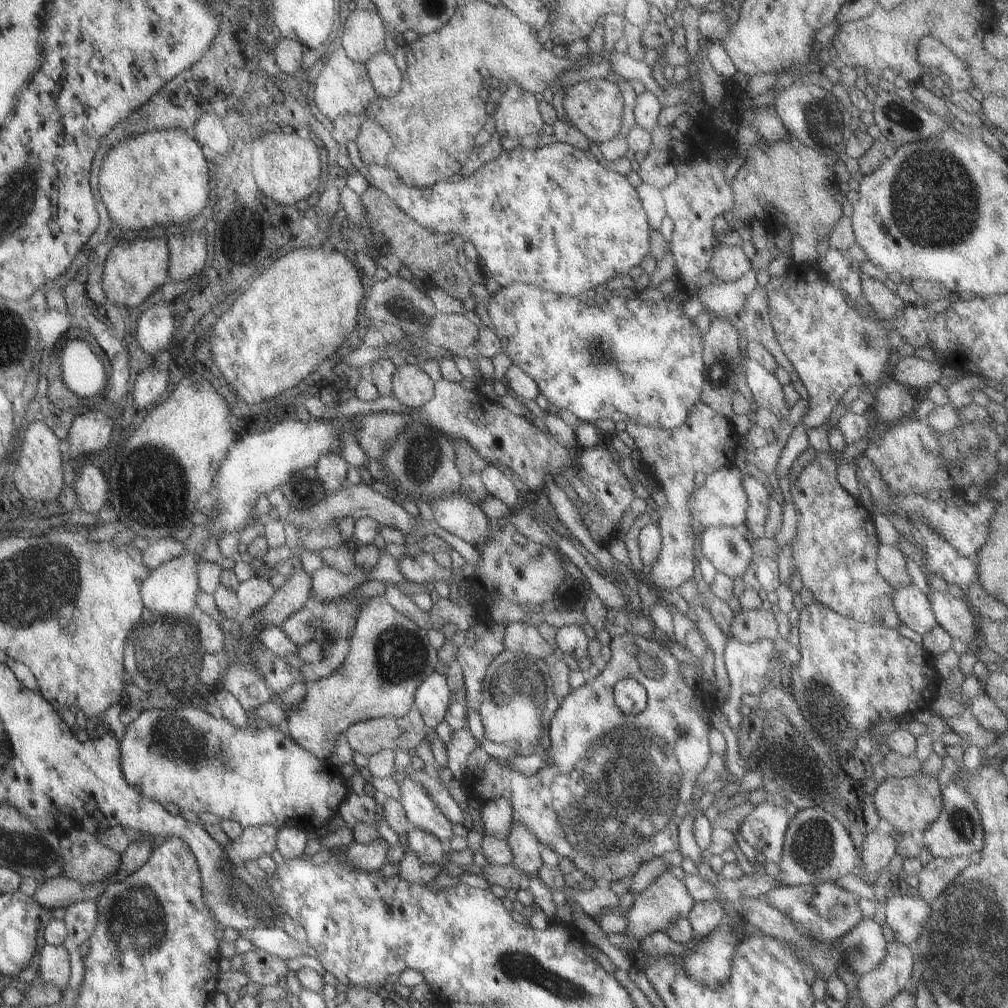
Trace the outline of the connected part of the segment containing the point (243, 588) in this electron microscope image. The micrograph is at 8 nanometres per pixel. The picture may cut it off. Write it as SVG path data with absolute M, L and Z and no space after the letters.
M253 575L247 580L241 581L234 592L238 604L254 613L269 602L269 599L273 596L274 588L266 578Z

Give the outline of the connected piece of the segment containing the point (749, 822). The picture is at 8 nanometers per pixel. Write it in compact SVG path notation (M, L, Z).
M763 801L753 807L753 810L739 824L741 838L763 855L765 862L779 862L783 837L790 820L789 812L783 806Z

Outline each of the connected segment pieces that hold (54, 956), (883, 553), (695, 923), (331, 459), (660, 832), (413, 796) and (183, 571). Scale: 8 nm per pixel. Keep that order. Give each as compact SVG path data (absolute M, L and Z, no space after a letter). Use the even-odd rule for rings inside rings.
M43 943L39 948L39 966L37 975L43 984L53 984L59 990L65 990L70 974L67 950L63 945Z
M878 542L875 562L879 576L893 590L899 585L911 584L911 578L905 569L904 554L897 547Z
M716 900L695 901L693 908L687 912L687 922L691 927L693 938L705 938L721 922L723 909Z
M327 452L317 460L314 466L317 484L326 495L337 492L345 486L345 471L348 464L341 458L340 452Z
M625 632L625 634L621 634L621 636L611 637L608 649L611 654L603 670L601 670L601 672L599 671L597 676L593 678L590 677L588 681L585 681L579 688L571 689L561 699L561 702L558 702L558 707L546 726L550 744L545 748L546 758L543 768L539 768L539 770L533 772L533 774L519 776L518 772L502 767L497 764L495 760L490 759L485 762L485 766L482 768L483 773L477 776L477 780L465 774L465 777L459 780L459 786L461 790L465 792L467 800L473 799L480 803L489 802L489 800L493 800L493 798L505 798L505 800L509 800L512 808L512 822L523 824L525 828L529 828L529 832L531 832L541 844L547 846L549 850L553 850L560 858L568 858L574 865L574 868L576 868L577 876L589 877L593 882L599 880L599 878L603 878L609 882L613 882L614 880L620 883L623 879L629 879L632 874L635 874L637 869L644 862L649 862L649 860L659 857L666 857L666 855L673 852L673 850L677 850L677 825L681 818L683 818L686 806L690 801L691 790L693 790L694 787L693 784L695 784L699 772L705 768L707 760L711 757L711 750L707 742L708 720L704 715L701 716L697 711L695 712L693 708L691 708L692 703L698 699L698 692L694 692L683 682L683 678L681 678L681 674L679 674L679 663L671 656L667 646L659 646L654 639L648 639L644 636L631 634L631 632ZM637 650L643 650L643 652L647 652L649 656L659 659L663 672L661 672L661 676L659 676L658 679L647 678L647 676L639 670L639 664L637 664L637 660L635 660ZM625 679L633 679L635 682L642 684L642 687L645 689L646 705L639 714L625 715L615 706L615 702L613 702L611 689L619 680Z
M408 774L397 784L399 802L411 828L415 827L437 840L448 842L452 836L451 822L441 814L419 782L409 780Z
M185 551L181 556L152 568L138 590L144 608L161 616L169 616L170 619L189 619L198 592L197 562L199 560L200 558L195 554Z

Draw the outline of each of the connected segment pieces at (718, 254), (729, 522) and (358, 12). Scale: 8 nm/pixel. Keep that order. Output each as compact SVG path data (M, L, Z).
M716 244L706 270L715 277L715 283L728 283L747 272L750 269L749 264L750 260L741 246Z
M732 463L723 468L706 475L703 484L693 487L693 492L689 496L689 516L691 520L707 527L728 526L738 527L744 524L745 512L747 508L747 496L741 488L741 472Z
M355 9L343 21L340 46L347 58L364 63L384 49L384 28L374 10Z

